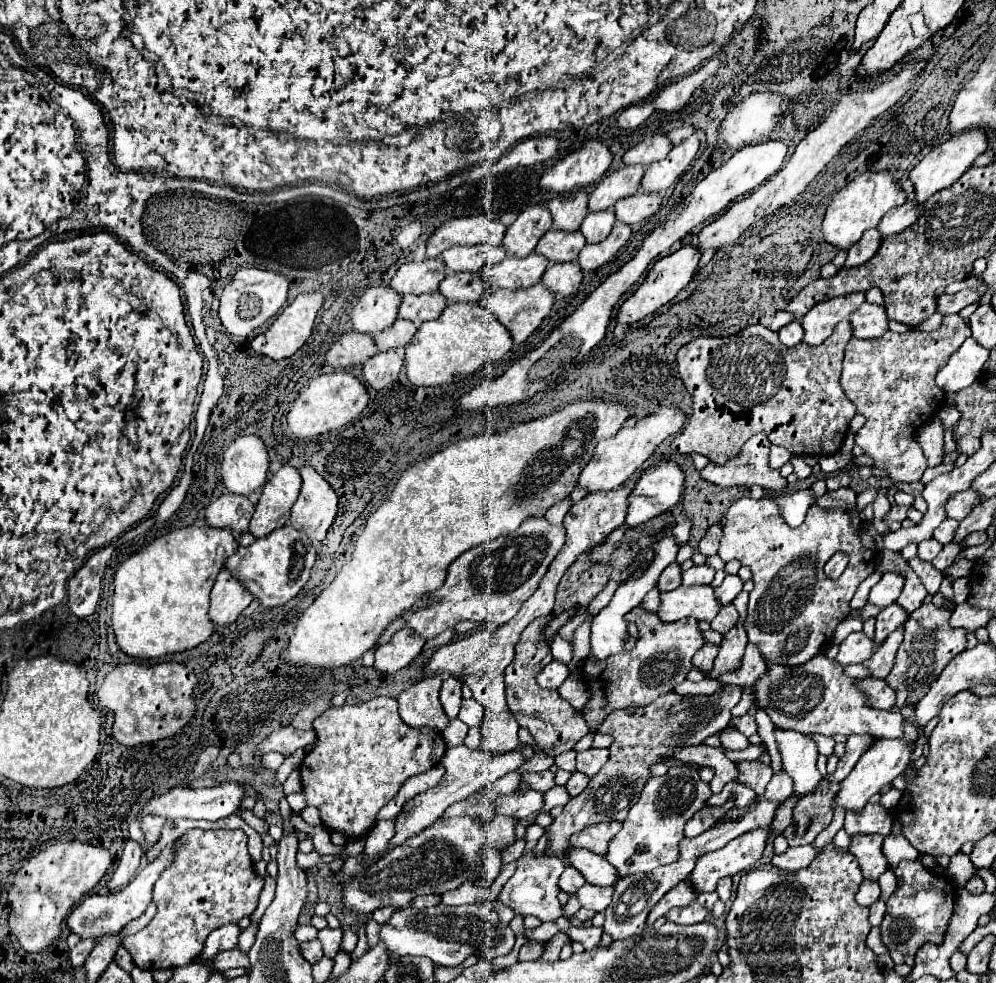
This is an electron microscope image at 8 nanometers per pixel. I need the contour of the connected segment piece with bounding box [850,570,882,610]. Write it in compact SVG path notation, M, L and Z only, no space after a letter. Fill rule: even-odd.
M876 570L863 582L861 582L850 602L851 609L857 610L864 607L867 603L868 595L872 586L874 586L881 579L881 576L882 574Z

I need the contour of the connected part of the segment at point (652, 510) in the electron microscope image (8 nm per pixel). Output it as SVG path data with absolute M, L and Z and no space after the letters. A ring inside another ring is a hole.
M660 460L646 468L630 492L626 524L638 526L670 510L680 500L684 478L676 462Z

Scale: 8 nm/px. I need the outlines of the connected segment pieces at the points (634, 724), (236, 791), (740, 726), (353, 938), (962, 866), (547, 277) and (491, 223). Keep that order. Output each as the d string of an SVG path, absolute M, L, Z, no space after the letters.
M728 684L724 690L710 694L710 696L696 696L692 706L680 712L676 718L668 718L668 708L678 702L678 694L660 696L648 706L630 706L624 710L614 710L600 726L598 732L610 734L614 738L610 750L608 762L602 766L602 770L590 778L590 784L584 792L574 796L564 812L544 830L548 838L546 856L560 856L566 858L566 852L570 848L570 836L574 832L580 832L582 828L602 822L608 816L614 816L614 820L622 822L632 808L634 802L638 802L640 792L650 778L650 764L658 762L660 756L668 754L670 744L672 746L696 746L702 744L708 736L724 730L732 718L732 708L740 702L742 688Z
M224 782L224 784L218 784L214 788L198 788L198 790L192 790L192 788L170 788L170 790L162 792L162 794L152 796L144 804L144 808L140 810L140 816L136 816L134 822L130 824L130 838L140 844L143 854L146 855L146 852L152 846L147 845L142 828L140 828L142 814L156 814L156 816L162 816L162 818L204 818L204 820L218 820L218 818L224 818L228 814L234 814L236 808L240 806L242 798L244 798L244 790L242 790L242 784L238 784L238 782Z
M746 714L742 718L732 718L730 724L736 724L736 730L740 730L746 736L752 736L756 732L756 722L754 722L752 714Z
M343 929L343 939L341 942L341 950L351 954L355 949L358 941L358 937L355 932L350 932L350 929Z
M958 852L954 858L950 858L948 876L952 878L952 884L956 888L964 888L966 880L970 880L974 876L974 866L964 852Z
M552 264L544 276L542 276L542 284L560 296L572 296L578 286L582 282L582 270L578 264Z
M484 214L450 218L442 222L428 238L426 258L436 258L454 244L472 246L472 244L486 242L486 244L498 246L504 238L504 232L506 232L506 226L502 222Z

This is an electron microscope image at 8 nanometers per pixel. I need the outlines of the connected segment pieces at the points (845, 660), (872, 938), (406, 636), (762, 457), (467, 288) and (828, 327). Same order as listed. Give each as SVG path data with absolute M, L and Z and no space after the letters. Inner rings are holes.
M852 632L840 642L840 650L836 660L846 666L846 664L860 664L862 660L868 660L874 652L874 642L864 634L864 632Z
M878 926L870 930L868 940L866 940L866 946L868 946L872 952L876 952L876 954L884 954L884 952L886 952L886 948L884 948L884 944L882 944L882 940L880 940L880 928L878 928Z
M402 628L392 636L388 644L382 644L376 650L374 666L380 672L398 672L422 652L424 642L426 640L420 634L412 632L410 628Z
M764 434L752 436L742 452L724 466L708 464L700 474L704 480L718 486L760 486L764 490L788 492L788 480L778 470L768 468L770 442Z
M454 272L448 274L438 288L440 294L446 296L448 304L452 302L478 302L484 292L484 280L482 274L470 274L470 272Z
M854 292L814 304L814 308L810 308L808 314L800 320L806 332L804 342L810 346L822 344L834 332L834 326L840 320L848 320L850 312L856 312L862 304L864 304L864 292Z

